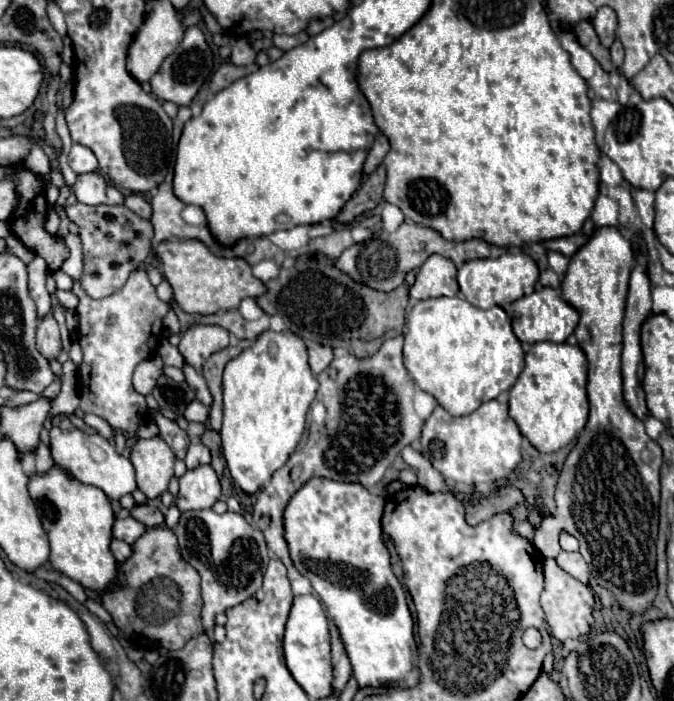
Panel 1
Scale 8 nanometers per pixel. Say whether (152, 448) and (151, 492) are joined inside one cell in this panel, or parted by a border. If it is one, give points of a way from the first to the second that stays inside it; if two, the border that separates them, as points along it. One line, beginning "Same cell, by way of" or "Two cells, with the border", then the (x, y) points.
Same cell, by way of (153, 470)

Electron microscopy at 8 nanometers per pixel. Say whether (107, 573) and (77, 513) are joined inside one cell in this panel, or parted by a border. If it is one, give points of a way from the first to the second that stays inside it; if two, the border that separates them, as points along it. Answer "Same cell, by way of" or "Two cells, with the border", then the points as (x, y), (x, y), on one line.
Same cell, by way of (104, 573), (87, 559), (87, 539)

